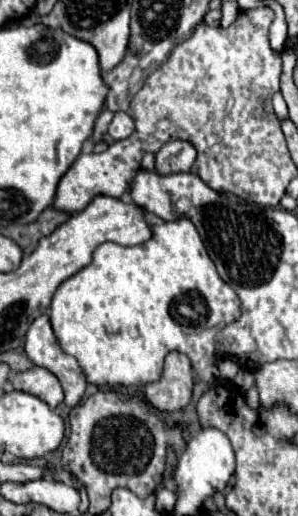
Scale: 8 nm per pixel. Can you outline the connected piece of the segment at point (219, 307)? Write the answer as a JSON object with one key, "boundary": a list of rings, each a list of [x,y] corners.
{"boundary":[[[187,217],[155,225],[155,237],[143,245],[123,247],[117,243],[103,243],[93,251],[93,261],[63,281],[53,295],[49,309],[51,327],[61,349],[73,355],[87,381],[93,385],[147,385],[161,377],[163,359],[169,351],[185,353],[199,381],[207,385],[219,383],[215,335],[219,327],[239,317],[239,297],[219,277],[215,263]]]}

